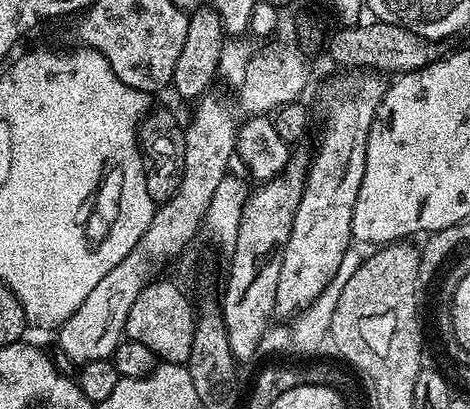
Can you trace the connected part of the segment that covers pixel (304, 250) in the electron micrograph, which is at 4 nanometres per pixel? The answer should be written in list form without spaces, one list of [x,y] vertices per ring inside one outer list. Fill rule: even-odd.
[[[349,70],[341,75],[345,76],[337,76],[334,80],[327,81],[325,89],[321,92],[321,133],[317,136],[317,153],[314,151],[309,161],[309,173],[305,179],[301,201],[295,210],[295,222],[281,252],[282,262],[274,306],[274,311],[279,316],[281,314],[291,318],[309,308],[338,272],[339,264],[351,248],[351,218],[355,210],[355,198],[359,194],[359,186],[365,173],[365,147],[373,119],[379,110],[381,99],[385,96],[387,84],[372,70]]]

